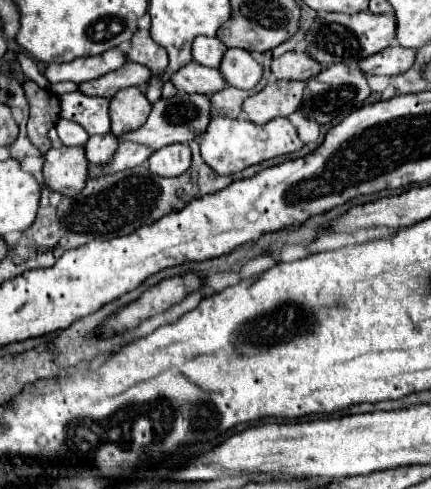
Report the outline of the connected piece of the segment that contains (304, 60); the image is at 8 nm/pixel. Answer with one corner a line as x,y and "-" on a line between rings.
284,53
282,57
274,59
272,65
272,75
276,79
288,79
288,81
306,81
314,77
314,73
320,73
320,65
316,61
310,61
306,53

